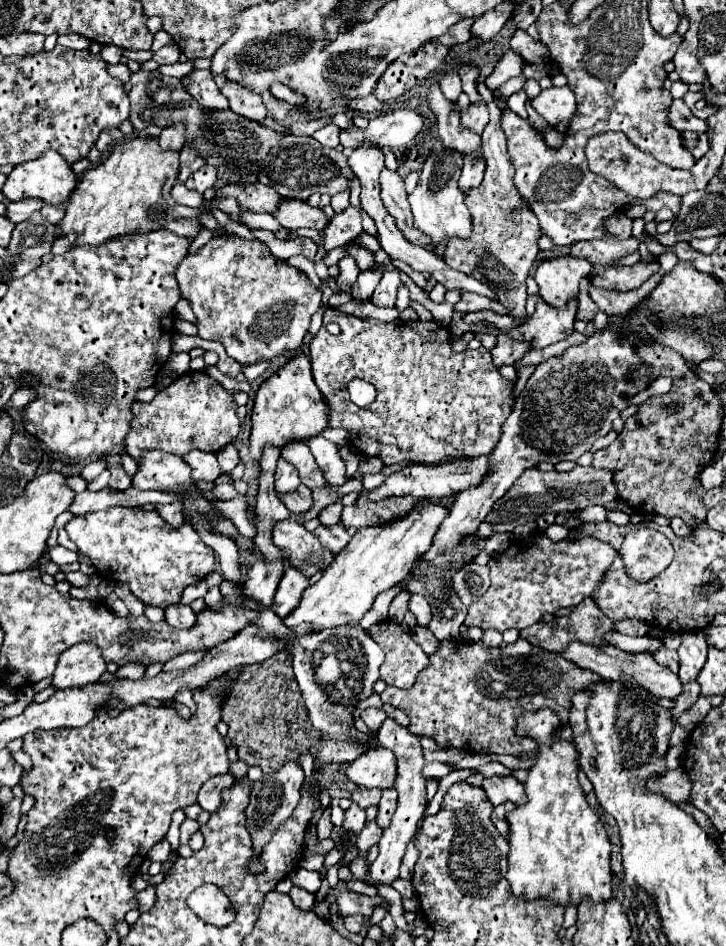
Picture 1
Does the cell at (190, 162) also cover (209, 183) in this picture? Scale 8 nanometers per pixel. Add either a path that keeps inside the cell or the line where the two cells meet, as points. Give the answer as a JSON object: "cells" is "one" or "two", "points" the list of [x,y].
{"cells":"two","points":[[185,184],[195,171],[198,171],[203,165],[207,165]]}

